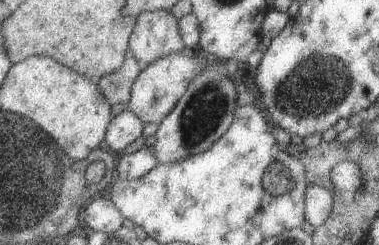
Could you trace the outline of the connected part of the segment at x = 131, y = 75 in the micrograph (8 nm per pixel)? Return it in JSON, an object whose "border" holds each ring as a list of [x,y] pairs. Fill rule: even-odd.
{"border":[[[129,54],[124,65],[114,73],[105,75],[97,82],[112,105],[118,103],[131,103],[134,82],[138,79],[142,69],[138,65],[138,59]]]}

